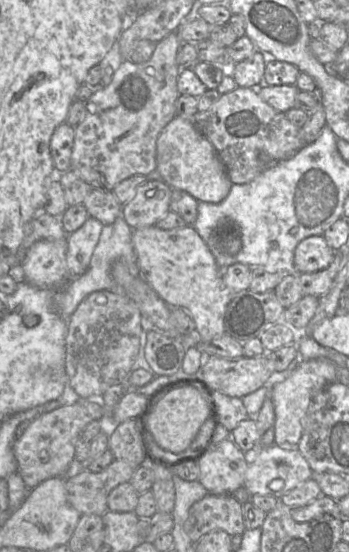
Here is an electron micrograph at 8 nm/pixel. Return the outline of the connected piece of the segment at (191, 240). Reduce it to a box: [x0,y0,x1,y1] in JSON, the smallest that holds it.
[132,225,233,342]

